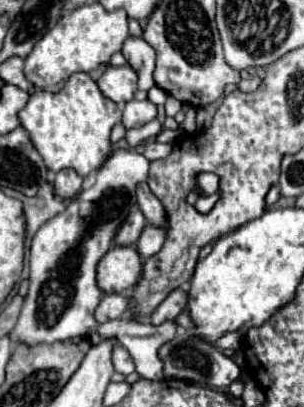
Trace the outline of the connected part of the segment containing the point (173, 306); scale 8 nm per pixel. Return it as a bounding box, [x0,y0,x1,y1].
[150,289,188,325]

